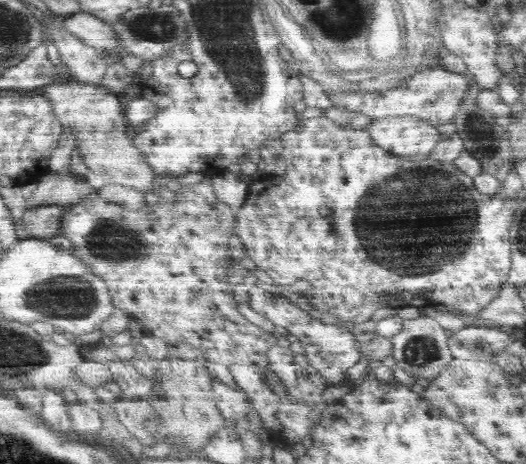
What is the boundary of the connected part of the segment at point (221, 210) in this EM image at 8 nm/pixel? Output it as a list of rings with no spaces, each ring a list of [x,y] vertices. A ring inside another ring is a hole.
[[[202,181],[172,192],[172,203],[162,201],[160,207],[146,204],[135,210],[100,197],[84,197],[66,208],[61,222],[62,233],[72,241],[75,256],[109,285],[118,313],[120,309],[128,309],[131,317],[143,324],[145,335],[154,335],[170,345],[186,341],[186,344],[208,353],[208,359],[220,361],[222,365],[237,364],[248,370],[264,367],[266,353],[269,347],[276,345],[277,339],[264,335],[260,327],[254,327],[234,309],[232,287],[226,283],[228,239],[234,237],[237,216],[228,204],[218,199],[212,183]],[[222,305],[230,305],[230,315],[222,315]]]

